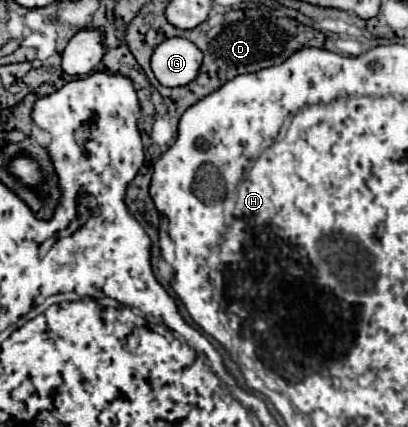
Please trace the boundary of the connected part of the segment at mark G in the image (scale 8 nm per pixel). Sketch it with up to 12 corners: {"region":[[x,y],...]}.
{"region":[[168,38],[152,54],[152,72],[168,88],[198,76],[200,48]]}

